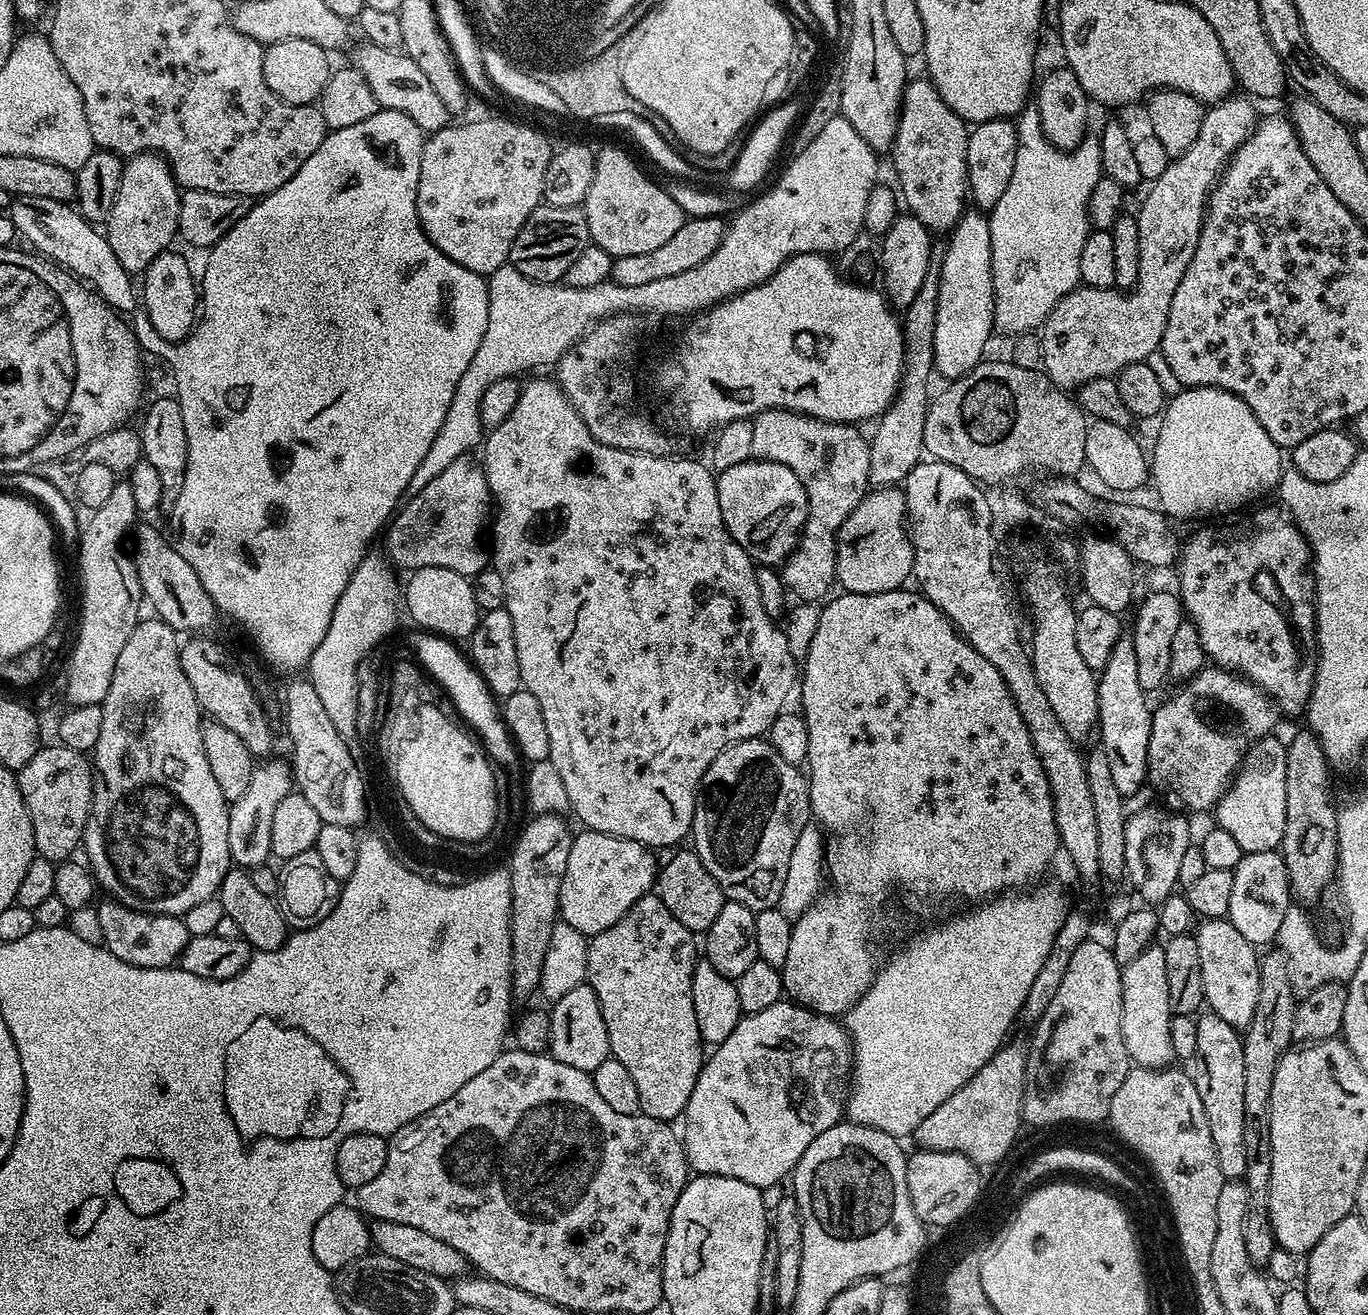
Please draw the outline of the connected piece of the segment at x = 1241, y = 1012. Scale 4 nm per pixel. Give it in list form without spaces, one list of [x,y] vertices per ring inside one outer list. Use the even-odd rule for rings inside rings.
[[[1208,918],[1195,929],[1198,950],[1202,954],[1202,982],[1204,983],[1204,1004],[1222,1018],[1222,1022],[1230,1022],[1238,1030],[1247,1030],[1254,1018],[1254,1010],[1258,1010],[1258,994],[1260,993],[1260,956],[1257,945],[1246,942],[1238,930],[1226,918]]]

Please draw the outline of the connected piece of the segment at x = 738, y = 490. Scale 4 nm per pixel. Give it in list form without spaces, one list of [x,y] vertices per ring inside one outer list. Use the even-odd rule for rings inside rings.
[[[753,458],[719,473],[716,489],[723,522],[732,540],[738,542],[757,565],[781,565],[796,548],[808,517],[806,490],[802,482],[798,482],[798,474],[794,474],[790,466]]]

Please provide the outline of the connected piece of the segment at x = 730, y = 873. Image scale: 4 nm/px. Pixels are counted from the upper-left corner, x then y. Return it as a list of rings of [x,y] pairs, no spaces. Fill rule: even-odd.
[[[767,739],[740,740],[736,744],[731,744],[726,750],[722,750],[722,754],[718,754],[718,758],[714,758],[714,762],[710,762],[710,766],[700,783],[700,791],[696,798],[696,809],[694,810],[694,822],[690,833],[691,847],[698,854],[698,858],[702,858],[702,864],[706,866],[706,870],[710,870],[710,874],[714,874],[714,878],[720,889],[724,891],[725,897],[734,902],[742,902],[742,906],[746,906],[751,912],[767,912],[775,909],[782,898],[782,890],[788,886],[788,867],[790,866],[790,858],[796,854],[798,834],[802,834],[802,830],[810,822],[808,778],[803,771],[800,771],[801,769],[797,765],[786,762],[786,758],[782,758],[782,754],[778,754],[778,750],[774,750],[774,746],[768,743]]]

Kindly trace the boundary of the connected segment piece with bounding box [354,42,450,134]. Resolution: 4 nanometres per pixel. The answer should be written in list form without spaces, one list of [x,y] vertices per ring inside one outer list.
[[[361,43],[356,52],[354,67],[370,82],[370,90],[374,90],[374,98],[380,108],[398,110],[411,118],[425,134],[431,134],[447,128],[450,113],[442,106],[442,98],[434,91],[434,86],[426,79],[426,74],[403,51]]]

